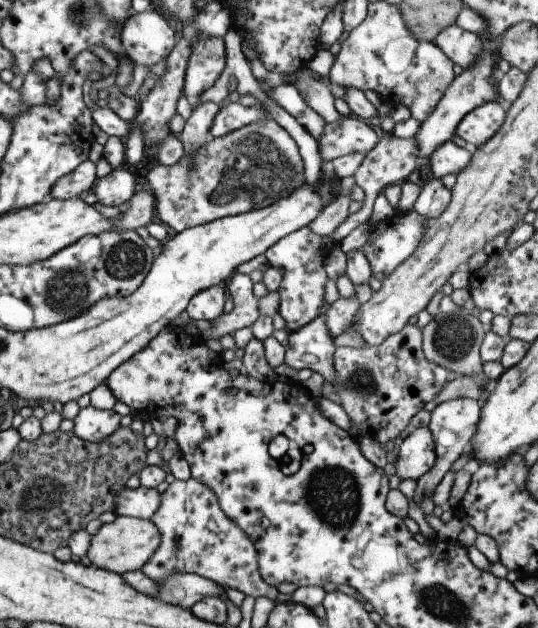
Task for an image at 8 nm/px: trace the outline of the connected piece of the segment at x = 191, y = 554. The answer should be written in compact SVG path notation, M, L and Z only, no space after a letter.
M192 477L181 481L174 479L168 485L166 490L160 495L159 503L155 508L154 514L148 519L159 530L159 543L150 558L141 566L140 570L146 578L149 578L156 585L161 585L168 577L172 575L181 575L184 573L194 573L209 578L218 583L223 589L234 588L242 592L244 596L256 598L265 596L272 602L278 591L270 585L267 585L260 576L257 564L257 552L253 542L245 532L242 532L237 524L227 518L220 510L216 495L204 483L194 480Z

